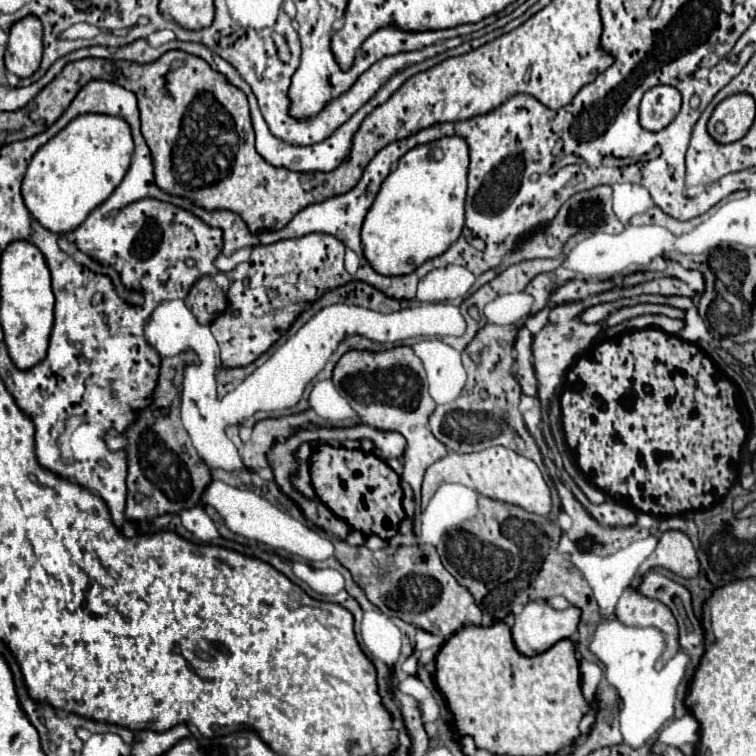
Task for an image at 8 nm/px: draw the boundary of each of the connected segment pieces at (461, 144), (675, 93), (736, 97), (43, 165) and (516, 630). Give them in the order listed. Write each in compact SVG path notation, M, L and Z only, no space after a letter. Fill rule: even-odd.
M443 136L435 142L411 148L385 178L381 190L363 222L361 244L367 262L379 274L411 274L423 262L441 256L459 236L465 224L465 192L469 172L469 144L461 136Z
M655 86L645 92L639 106L639 122L645 130L663 130L681 110L681 92L675 86Z
M733 94L729 98L725 98L713 112L711 120L709 120L709 134L721 142L735 142L741 140L747 130L751 128L755 120L755 100L751 94ZM723 124L725 132L715 132L715 126Z
M79 114L55 138L43 144L29 162L21 186L25 206L47 230L57 234L71 232L119 186L129 168L131 154L131 128L123 118Z
M529 602L521 614L515 616L511 628L513 644L523 656L537 656L555 642L571 638L577 632L579 610L553 610L545 602Z

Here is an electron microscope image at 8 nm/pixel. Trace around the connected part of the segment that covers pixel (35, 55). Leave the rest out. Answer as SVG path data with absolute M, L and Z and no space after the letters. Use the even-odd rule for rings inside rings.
M25 16L17 20L9 30L9 42L5 50L5 66L19 78L31 76L41 62L43 52L43 24L37 16Z

